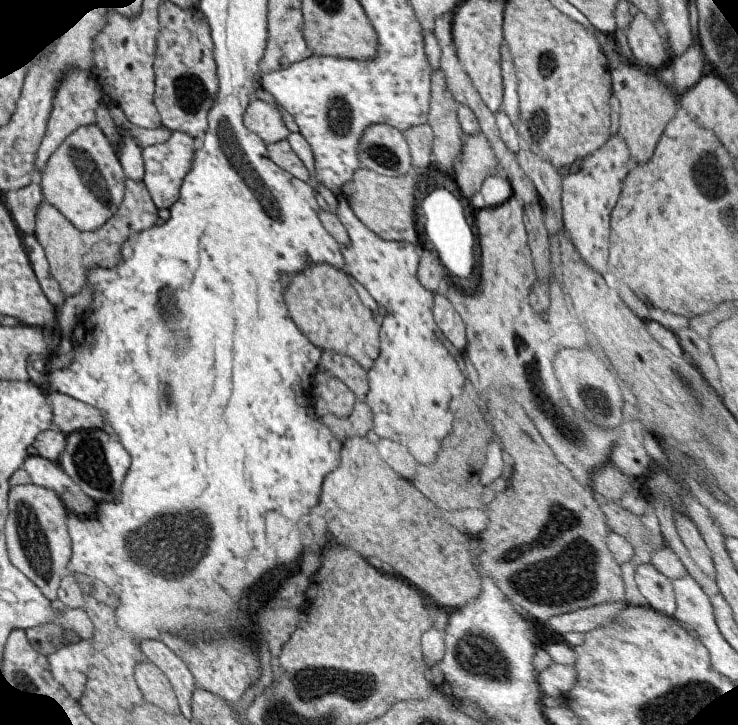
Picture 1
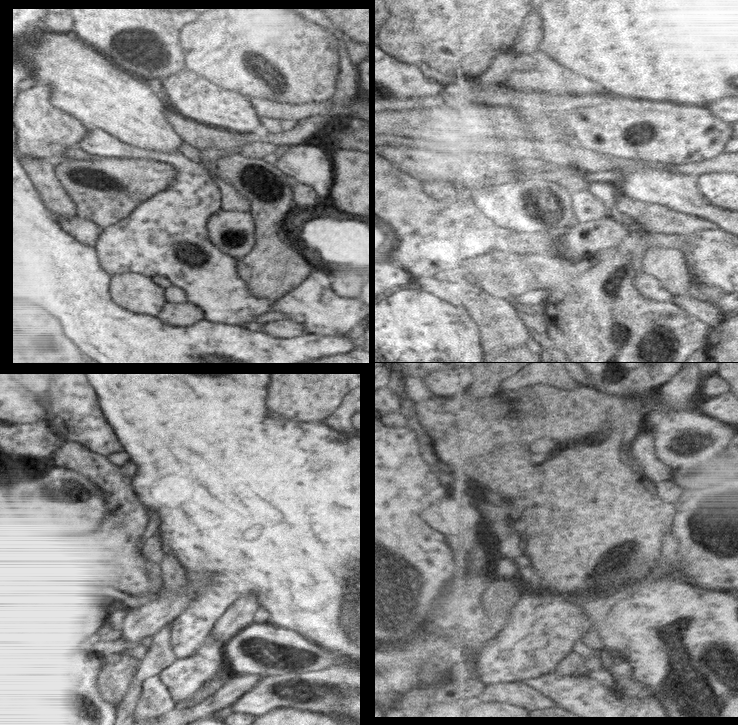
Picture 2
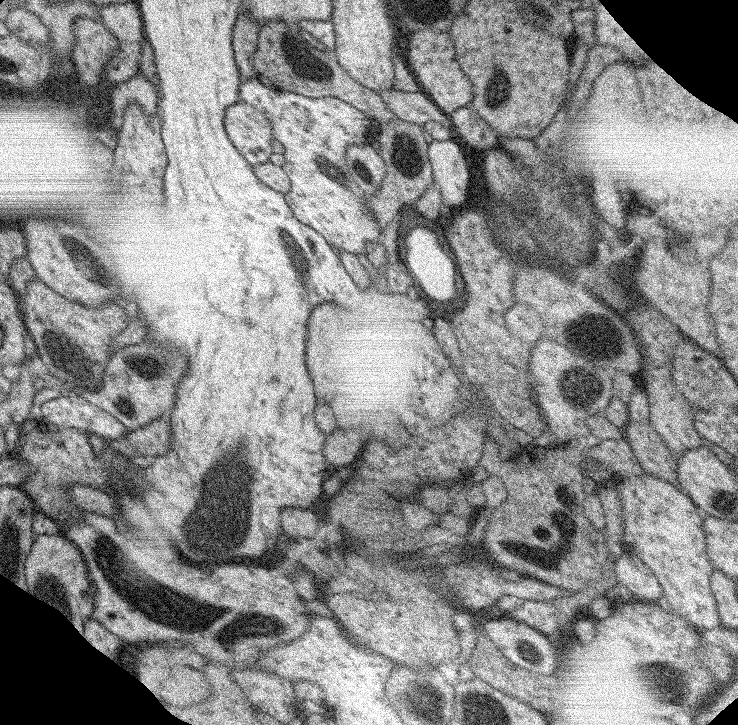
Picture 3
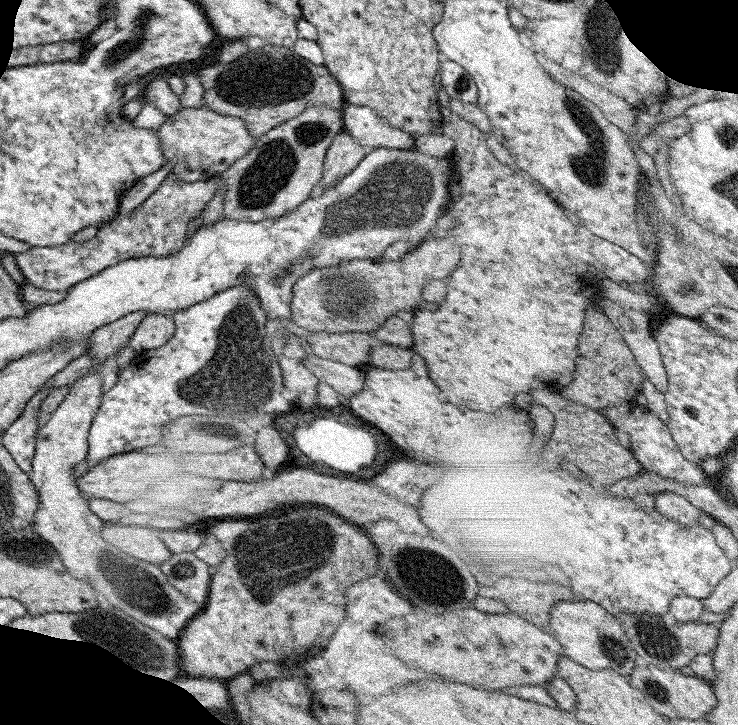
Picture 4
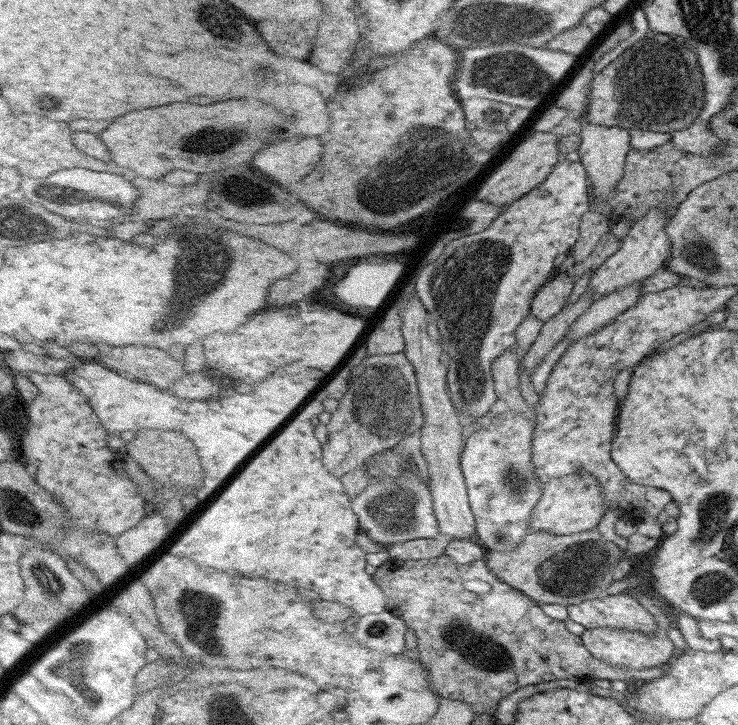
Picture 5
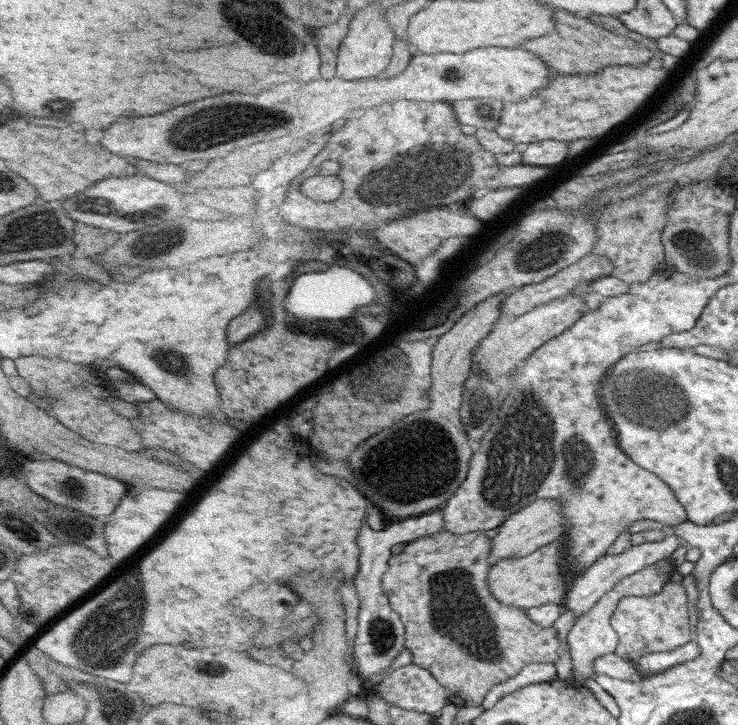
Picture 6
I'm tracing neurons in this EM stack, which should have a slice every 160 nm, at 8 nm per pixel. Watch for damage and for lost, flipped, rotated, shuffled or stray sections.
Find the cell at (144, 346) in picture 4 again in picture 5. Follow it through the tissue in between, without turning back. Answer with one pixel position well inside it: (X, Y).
(554, 296)

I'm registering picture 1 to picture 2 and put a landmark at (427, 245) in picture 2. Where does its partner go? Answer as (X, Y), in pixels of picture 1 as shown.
(490, 340)

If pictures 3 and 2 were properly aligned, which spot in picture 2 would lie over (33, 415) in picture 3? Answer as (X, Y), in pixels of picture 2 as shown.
(157, 662)

